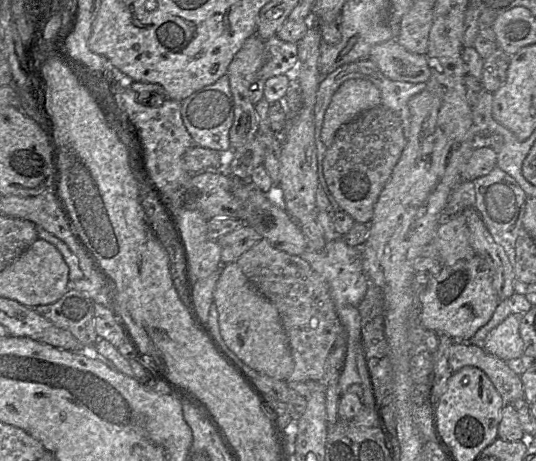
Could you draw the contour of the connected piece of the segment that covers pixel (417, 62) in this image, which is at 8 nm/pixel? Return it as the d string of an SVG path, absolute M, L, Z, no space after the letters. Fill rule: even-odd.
M395 39L374 46L368 59L393 81L426 83L431 75L427 56L408 52Z

